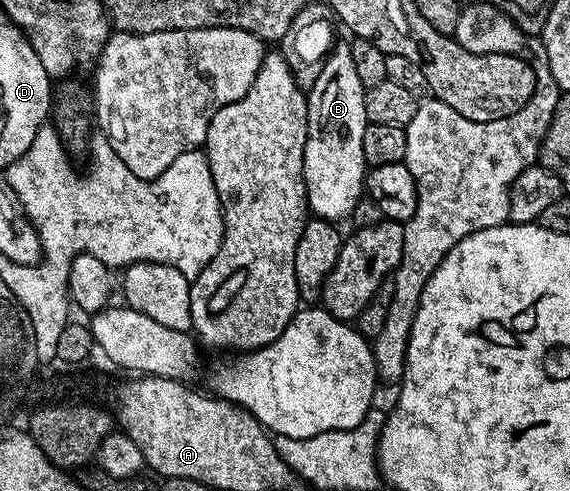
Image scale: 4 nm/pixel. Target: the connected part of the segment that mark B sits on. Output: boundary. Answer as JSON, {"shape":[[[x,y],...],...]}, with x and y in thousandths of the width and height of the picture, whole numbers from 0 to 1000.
{"shape":[[[589,88],[537,198],[539,287],[532,316],[532,369],[539,381],[539,422],[565,448],[596,452],[628,420],[630,405],[639,405],[640,360],[647,348],[633,305],[633,281],[640,281],[646,257],[642,191],[619,136],[614,88]]]}

